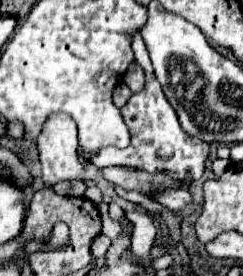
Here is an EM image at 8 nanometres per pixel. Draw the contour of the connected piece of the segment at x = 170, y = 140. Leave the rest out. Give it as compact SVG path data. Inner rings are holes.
M140 33L132 35L132 51L136 61L142 65L144 73L146 73L146 83L144 89L138 93L132 93L132 97L126 101L126 105L120 109L122 111L122 119L130 129L132 141L126 149L118 149L118 147L102 147L96 153L84 155L82 147L78 147L78 157L86 157L90 159L92 165L96 167L110 167L110 165L124 165L124 167L134 167L134 169L142 169L150 175L154 173L168 173L172 179L180 181L180 183L190 183L194 179L200 179L204 173L204 163L208 159L208 143L202 143L202 139L198 137L190 137L182 131L180 123L178 123L178 115L174 115L174 109L170 107L170 103L166 103L166 95L162 93L162 87L158 83L158 79L154 79L154 69L146 51L146 45L140 37Z

